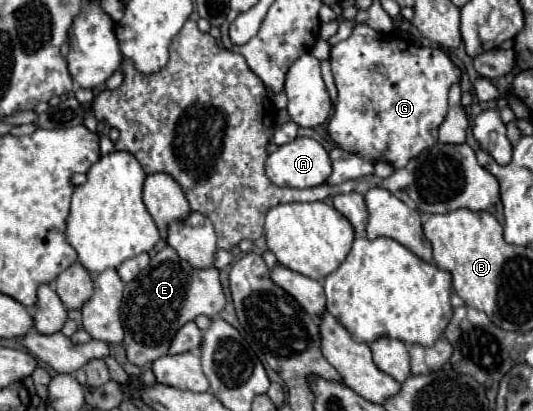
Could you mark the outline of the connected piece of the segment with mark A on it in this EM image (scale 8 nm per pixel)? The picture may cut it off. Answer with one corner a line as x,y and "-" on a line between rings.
295,137
291,143
281,145
277,151
269,153
265,161
267,177
279,187
317,187
323,185
331,173
331,159
323,145
311,137

